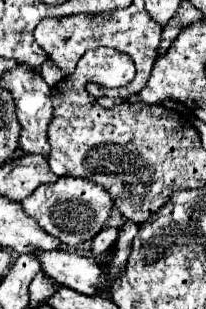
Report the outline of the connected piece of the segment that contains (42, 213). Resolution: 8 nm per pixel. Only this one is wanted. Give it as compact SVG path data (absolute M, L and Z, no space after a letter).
M60 177L56 183L40 185L30 197L20 201L20 205L26 211L26 215L34 217L46 233L70 247L90 241L104 227L114 207L112 197L100 185L76 177Z

